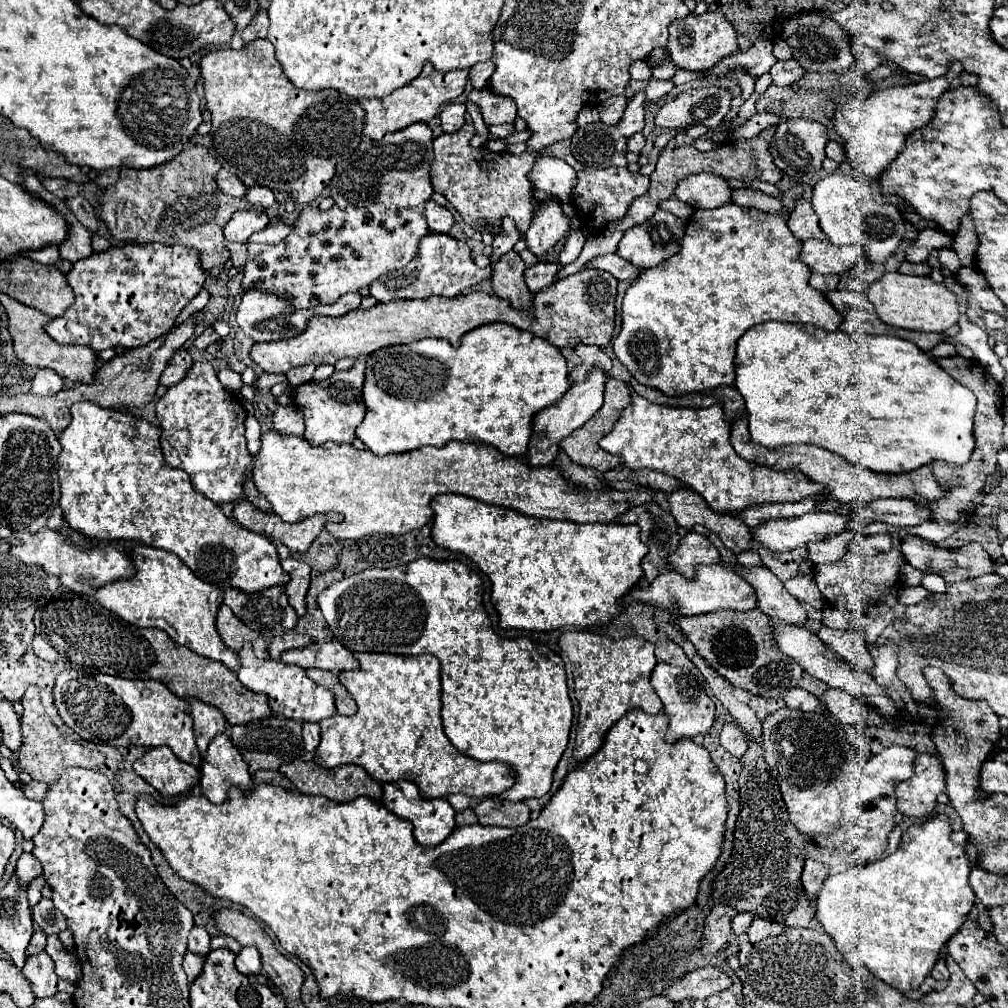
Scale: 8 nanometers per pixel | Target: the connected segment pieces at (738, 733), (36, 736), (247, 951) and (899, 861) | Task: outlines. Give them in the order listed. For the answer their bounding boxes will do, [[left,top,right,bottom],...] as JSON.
[[721,725,747,757],[17,685,105,783],[235,947,261,975],[815,815,975,991]]

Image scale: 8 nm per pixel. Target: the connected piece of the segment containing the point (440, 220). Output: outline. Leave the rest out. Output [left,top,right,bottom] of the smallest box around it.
[425,199,455,233]

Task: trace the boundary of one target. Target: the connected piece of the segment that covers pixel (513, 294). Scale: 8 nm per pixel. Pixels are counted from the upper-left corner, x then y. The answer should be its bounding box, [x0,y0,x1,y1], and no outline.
[491,251,533,311]

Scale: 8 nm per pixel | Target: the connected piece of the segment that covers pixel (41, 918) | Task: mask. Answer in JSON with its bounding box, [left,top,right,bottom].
[31,899,67,935]

